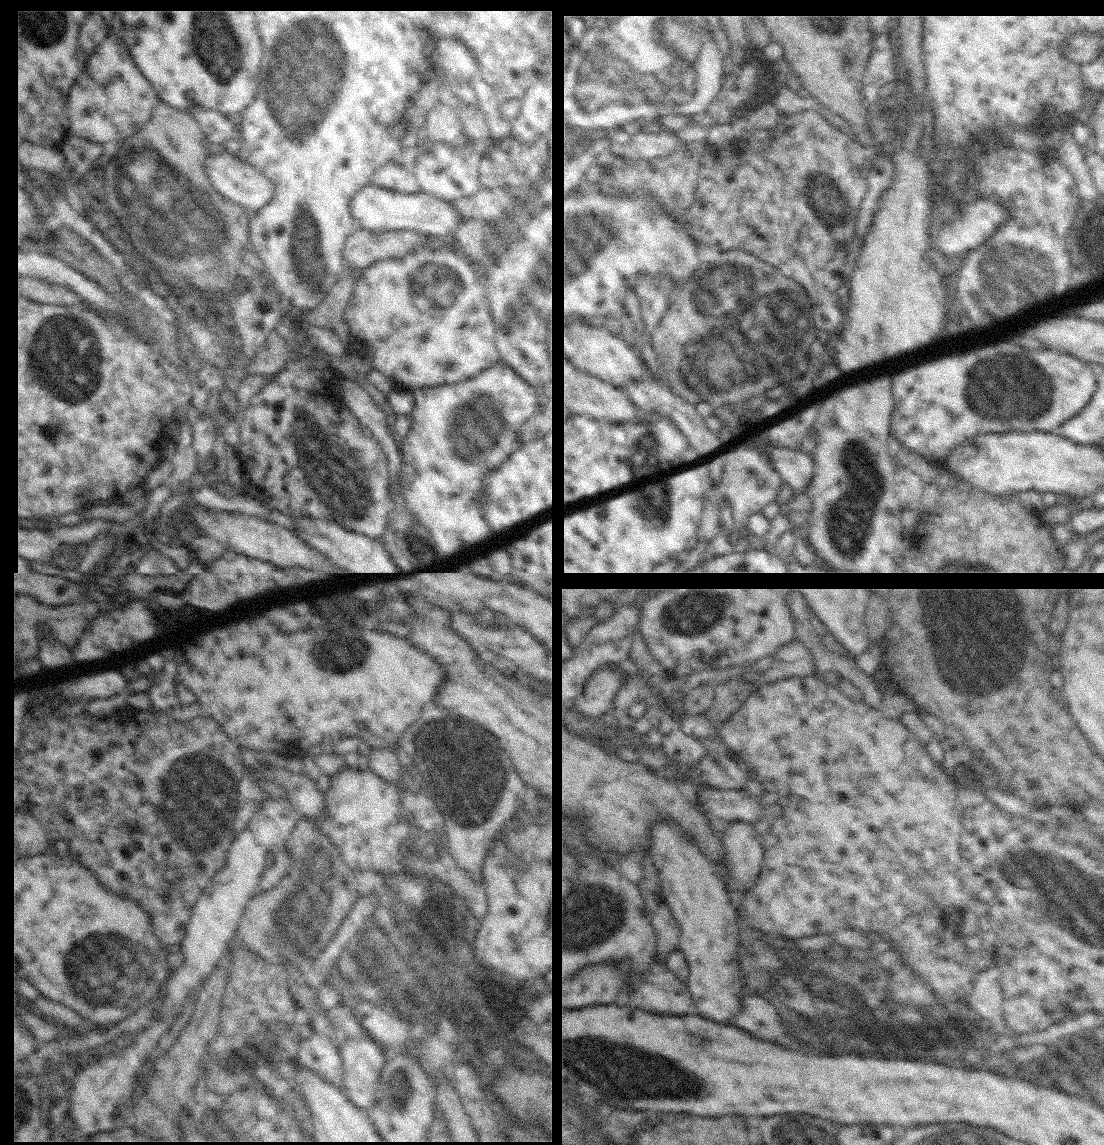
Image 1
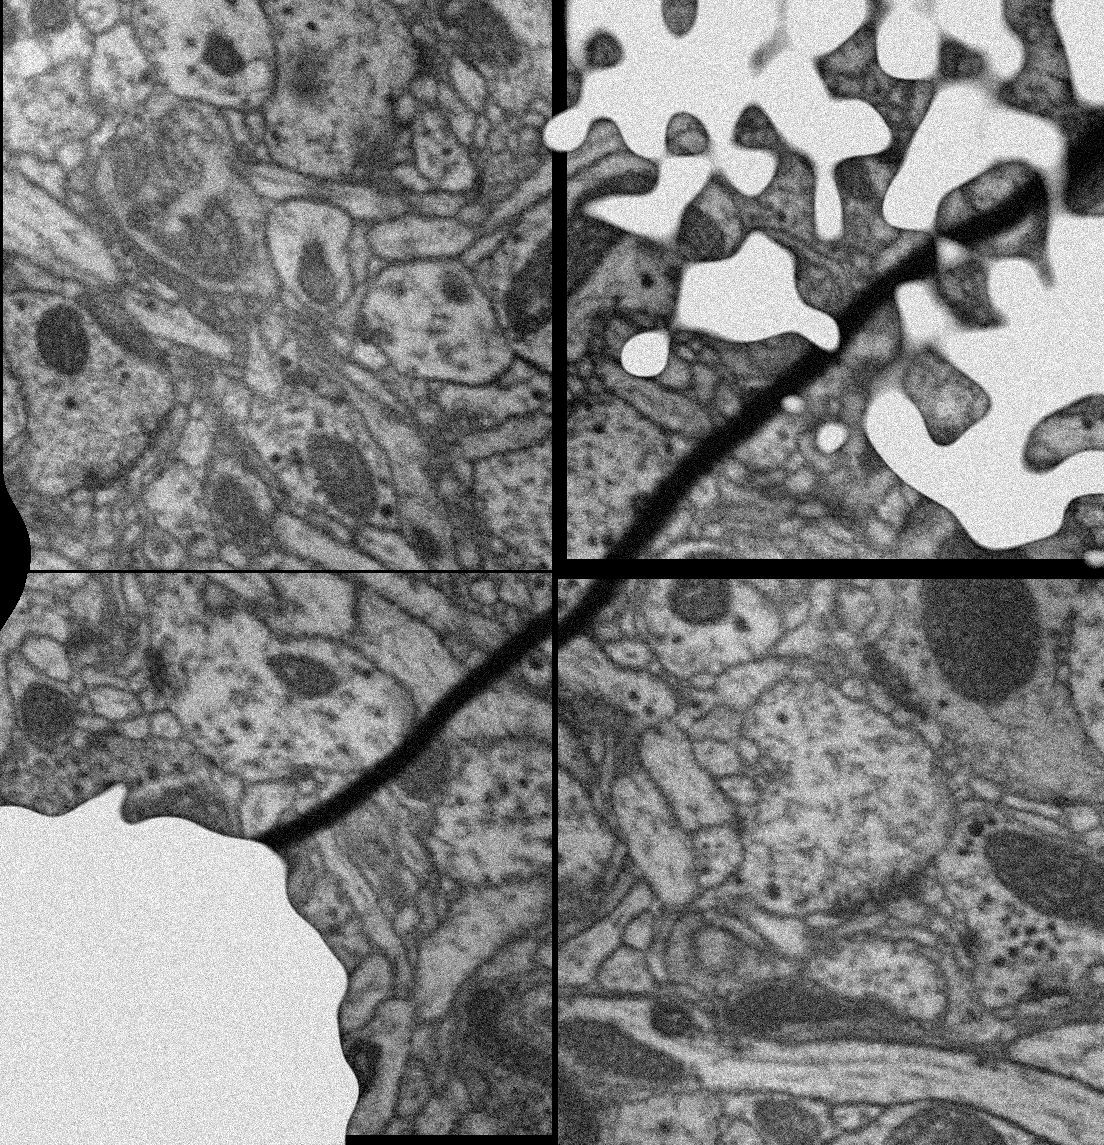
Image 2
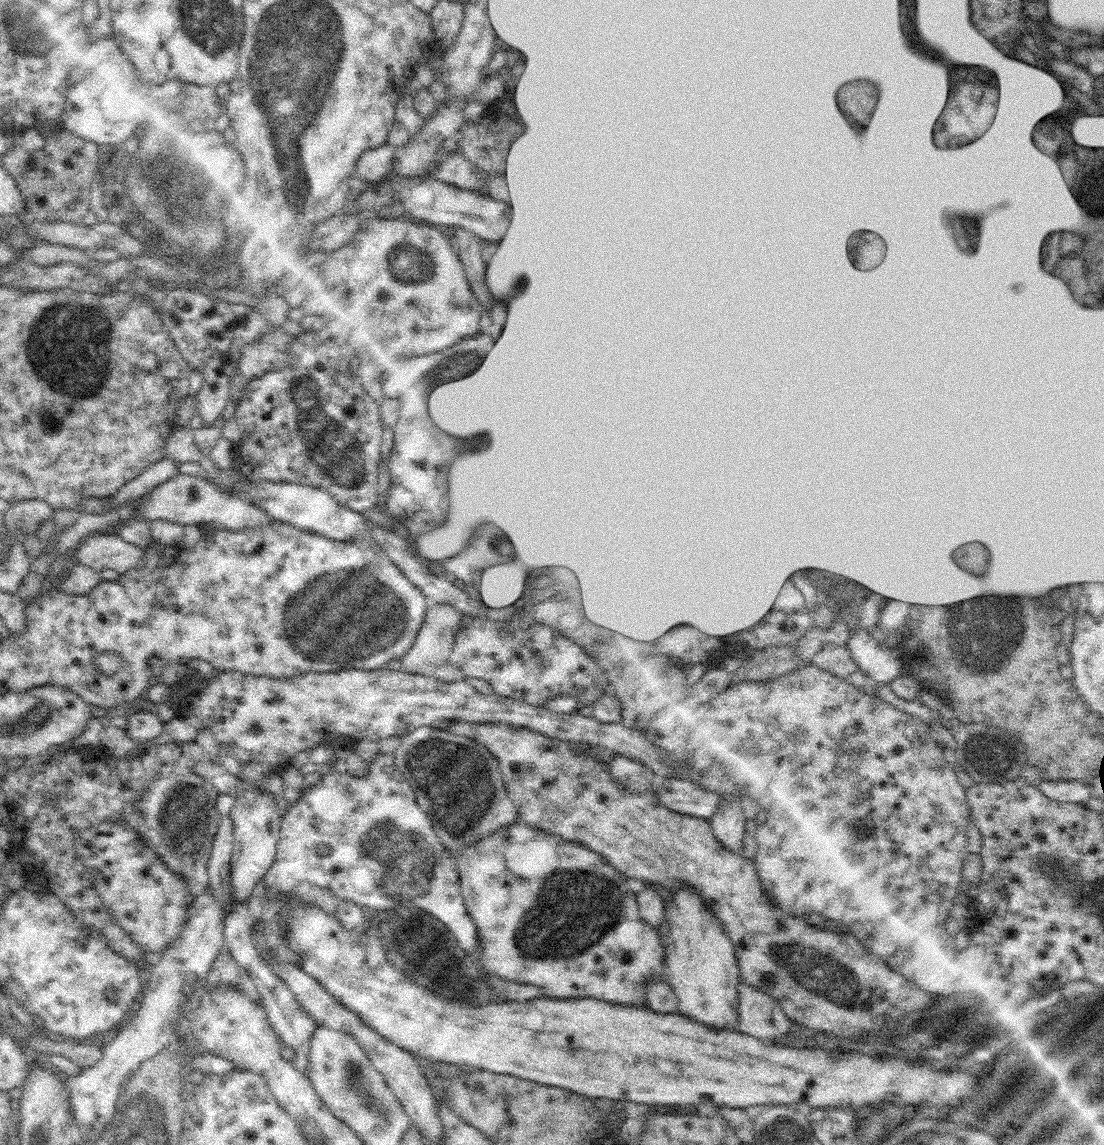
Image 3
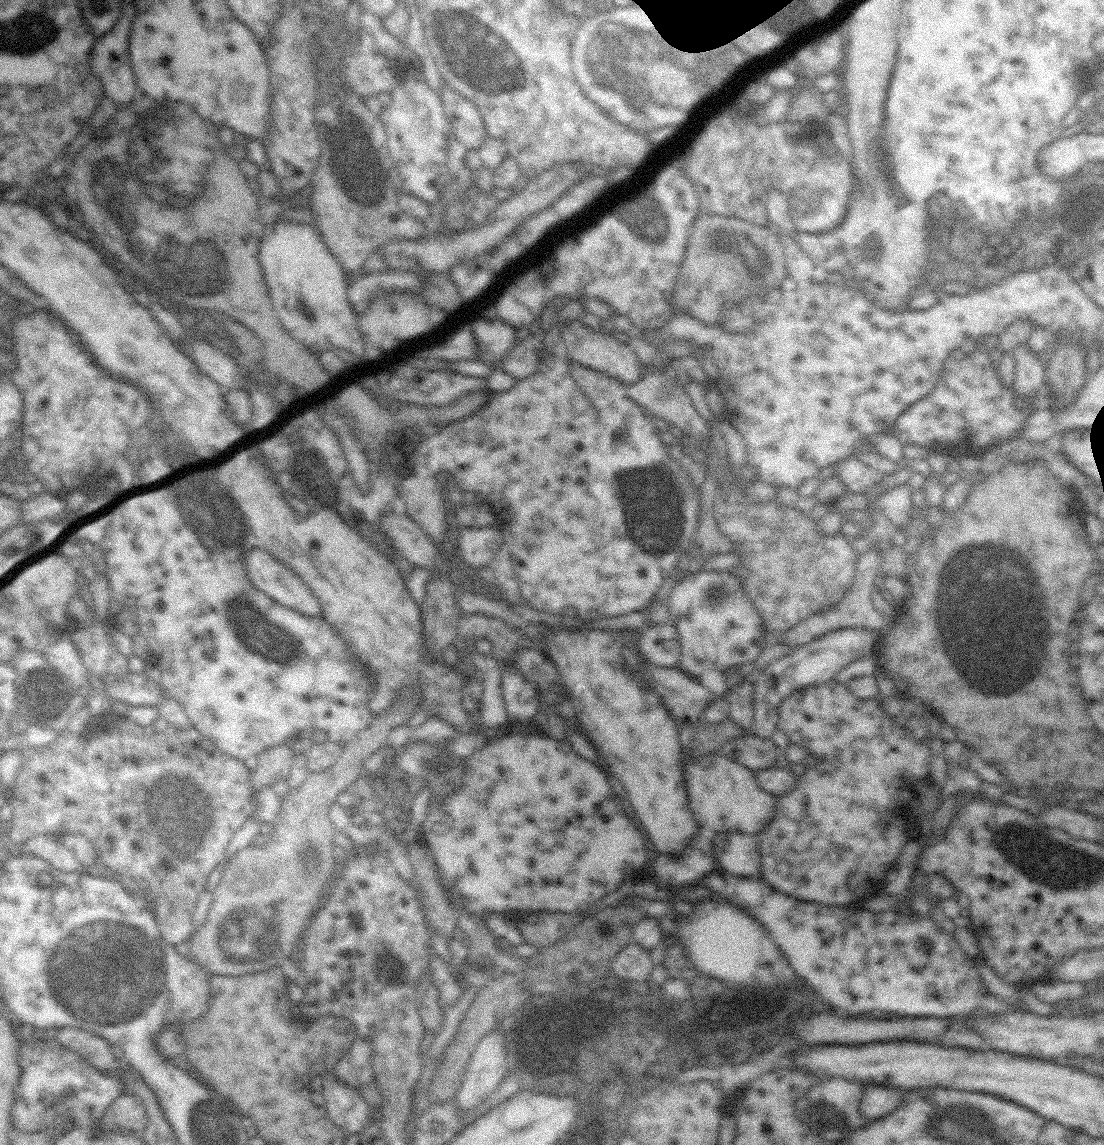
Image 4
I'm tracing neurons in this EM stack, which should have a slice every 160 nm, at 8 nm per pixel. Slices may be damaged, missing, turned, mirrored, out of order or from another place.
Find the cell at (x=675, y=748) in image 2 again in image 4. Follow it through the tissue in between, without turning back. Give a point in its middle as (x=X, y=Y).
(x=724, y=795)

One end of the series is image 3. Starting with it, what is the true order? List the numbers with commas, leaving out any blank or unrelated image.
3, 1, 2, 4

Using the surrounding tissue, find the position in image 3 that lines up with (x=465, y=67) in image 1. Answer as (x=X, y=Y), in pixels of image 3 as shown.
(x=455, y=50)

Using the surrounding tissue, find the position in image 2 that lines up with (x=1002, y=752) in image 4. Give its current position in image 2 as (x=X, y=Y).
(x=991, y=762)

